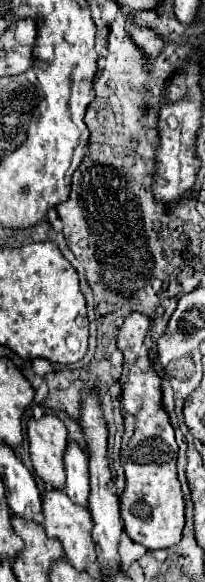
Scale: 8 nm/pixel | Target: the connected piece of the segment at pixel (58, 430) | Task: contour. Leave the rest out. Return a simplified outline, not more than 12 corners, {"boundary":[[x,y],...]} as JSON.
{"boundary":[[54,414],[28,420],[34,472],[64,486],[64,422]]}

